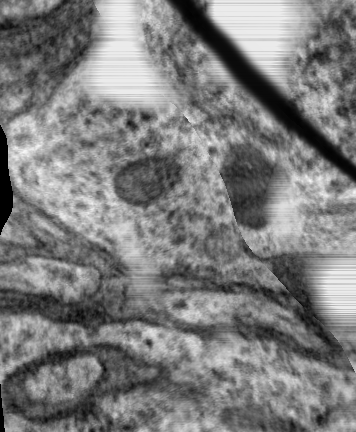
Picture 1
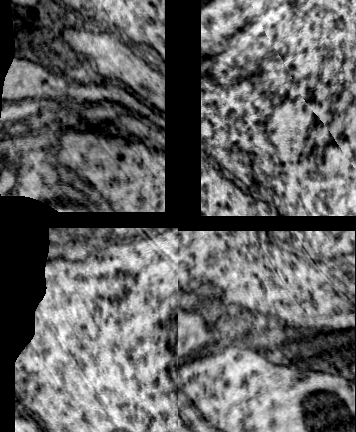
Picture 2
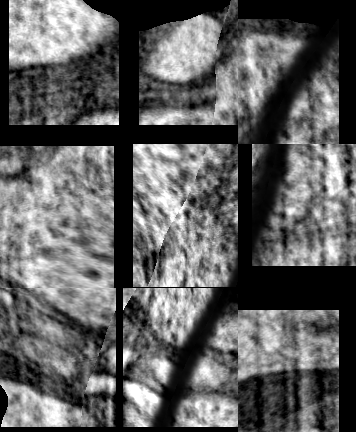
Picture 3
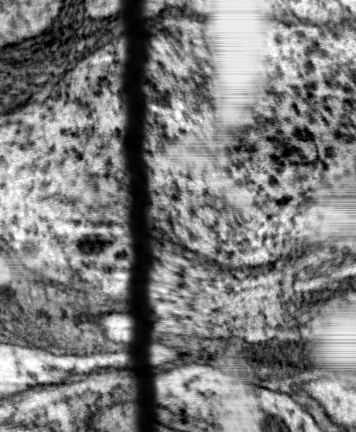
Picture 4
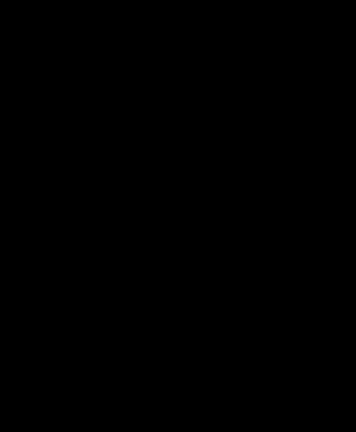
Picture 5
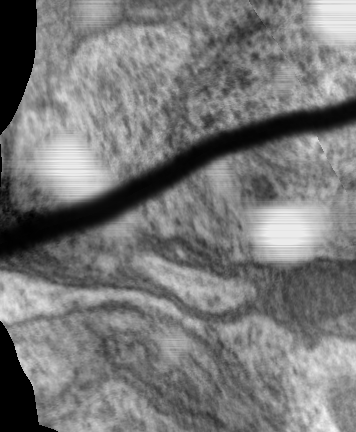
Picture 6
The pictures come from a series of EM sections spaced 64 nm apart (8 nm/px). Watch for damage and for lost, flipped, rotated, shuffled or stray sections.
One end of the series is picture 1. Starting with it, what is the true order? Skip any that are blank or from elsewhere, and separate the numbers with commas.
1, 3, 6, 4, 2

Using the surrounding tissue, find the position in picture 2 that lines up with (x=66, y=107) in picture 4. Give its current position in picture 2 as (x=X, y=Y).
(x=99, y=286)

